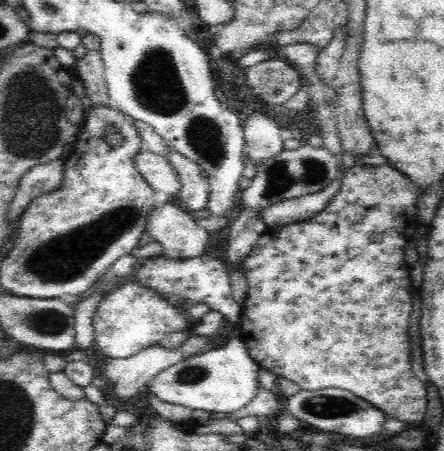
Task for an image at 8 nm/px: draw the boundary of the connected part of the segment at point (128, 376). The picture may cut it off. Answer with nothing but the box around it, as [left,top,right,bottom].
[104,334,211,404]

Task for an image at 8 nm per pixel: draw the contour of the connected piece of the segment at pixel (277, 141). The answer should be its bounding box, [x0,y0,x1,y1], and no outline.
[243,109,288,165]

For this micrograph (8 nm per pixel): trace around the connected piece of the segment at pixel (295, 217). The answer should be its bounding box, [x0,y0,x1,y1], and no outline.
[260,179,341,227]

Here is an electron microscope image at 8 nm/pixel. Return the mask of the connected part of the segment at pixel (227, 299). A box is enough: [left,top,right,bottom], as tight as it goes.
[133,254,243,326]

